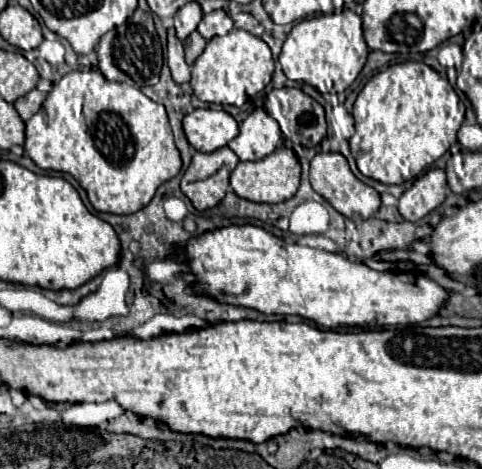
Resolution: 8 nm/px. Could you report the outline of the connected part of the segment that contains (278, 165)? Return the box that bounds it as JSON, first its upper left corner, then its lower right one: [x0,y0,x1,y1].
[231,147,301,203]

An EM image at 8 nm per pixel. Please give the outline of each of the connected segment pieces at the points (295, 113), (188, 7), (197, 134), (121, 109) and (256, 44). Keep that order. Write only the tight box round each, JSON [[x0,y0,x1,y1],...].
[[265,87,327,147],[175,1,203,41],[183,109,239,153],[25,69,181,215],[191,29,275,107]]

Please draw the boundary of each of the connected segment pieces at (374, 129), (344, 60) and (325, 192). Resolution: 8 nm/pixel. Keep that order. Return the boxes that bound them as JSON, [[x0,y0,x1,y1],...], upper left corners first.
[[349,61,465,185],[279,9,369,93],[311,153,381,221]]

